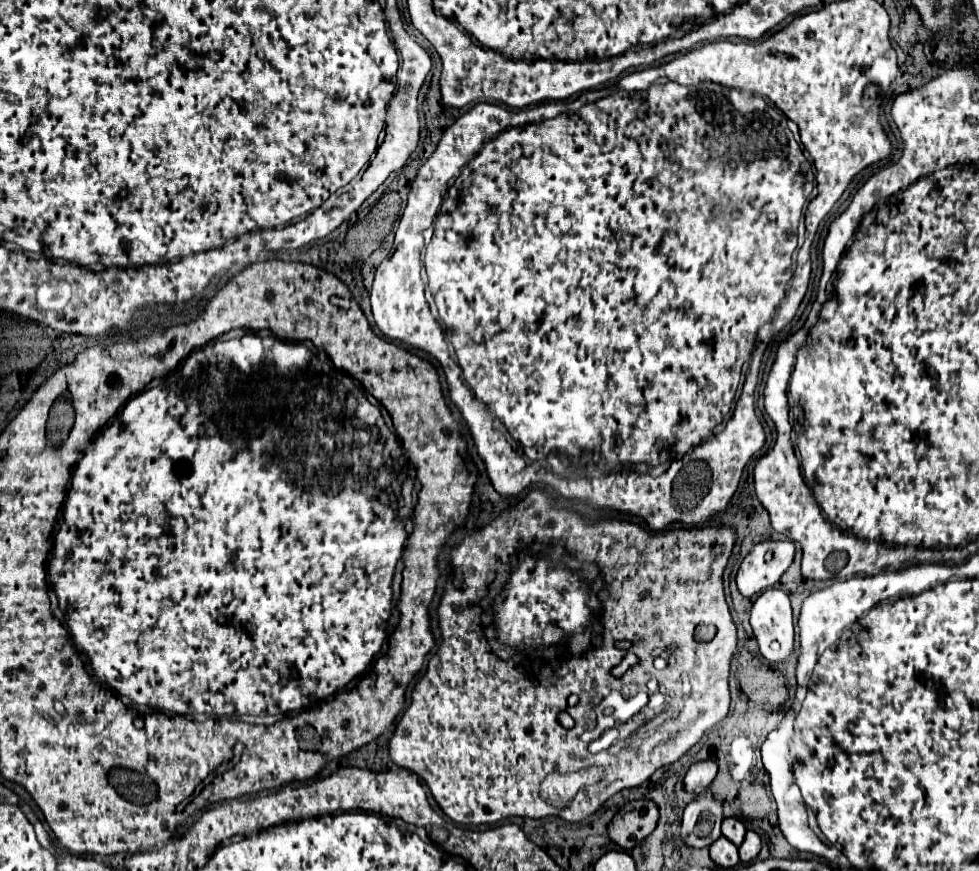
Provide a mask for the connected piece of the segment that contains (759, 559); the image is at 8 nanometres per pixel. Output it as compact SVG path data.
M791 540L783 542L761 542L743 560L737 572L737 588L743 596L751 598L755 594L773 588L789 564L793 562L795 546Z

